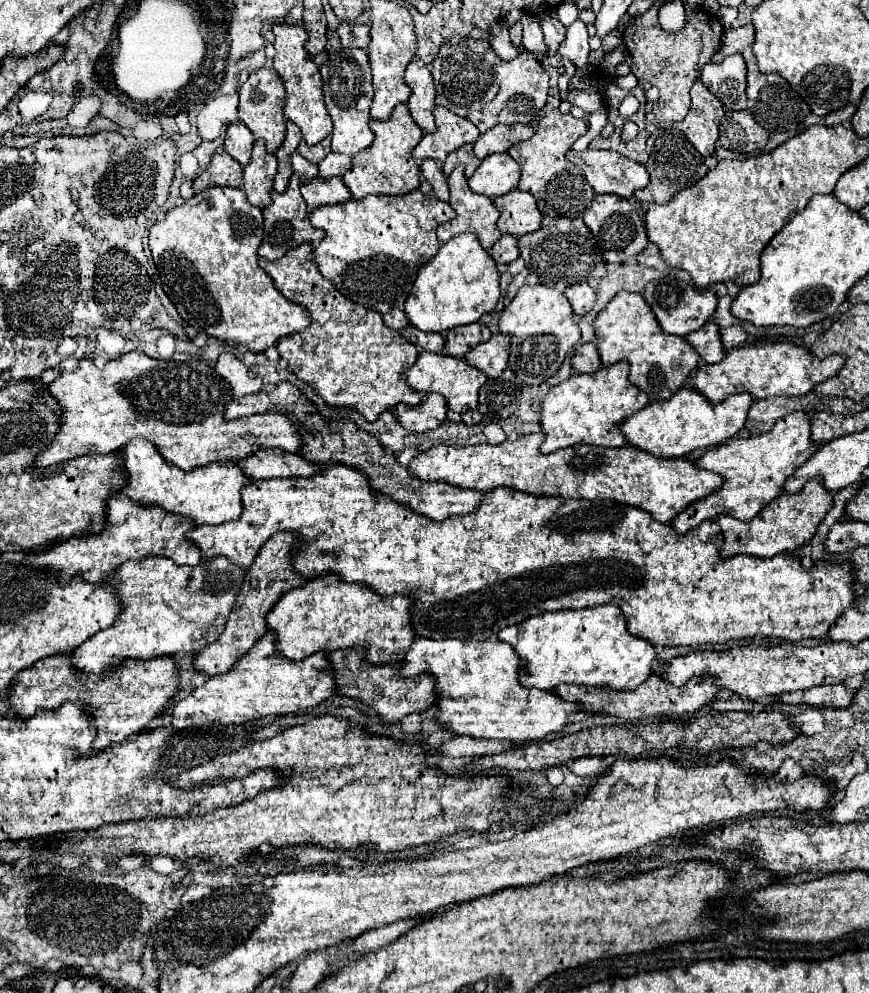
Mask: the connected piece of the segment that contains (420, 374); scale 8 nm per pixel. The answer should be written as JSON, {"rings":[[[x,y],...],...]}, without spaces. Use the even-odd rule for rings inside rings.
{"rings":[[[421,352],[417,362],[407,372],[407,382],[411,388],[419,392],[439,392],[447,398],[449,410],[453,412],[467,412],[477,408],[479,390],[487,382],[487,374],[483,374],[479,368],[471,366],[467,358],[453,358],[449,354],[433,354],[433,352]]]}

